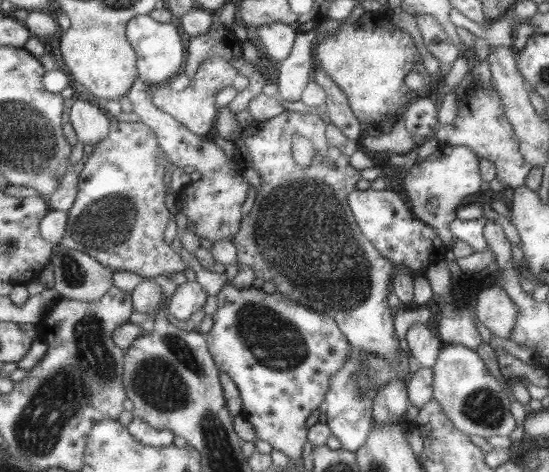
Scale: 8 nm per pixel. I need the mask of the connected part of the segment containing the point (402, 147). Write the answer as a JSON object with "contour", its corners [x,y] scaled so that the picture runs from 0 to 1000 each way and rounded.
{"contour":[[[727,250],[716,265],[714,280],[668,278],[654,297],[654,307],[667,322],[740,326],[760,314],[765,301],[765,294],[754,292],[749,280],[736,269],[736,258]]]}

